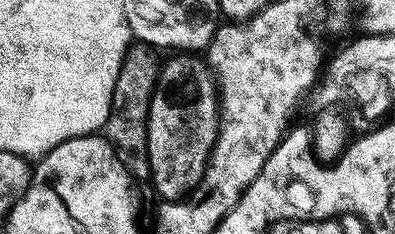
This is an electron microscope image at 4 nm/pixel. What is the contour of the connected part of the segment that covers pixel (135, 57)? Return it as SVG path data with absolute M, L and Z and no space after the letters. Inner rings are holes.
M135 41L127 50L120 76L116 80L116 88L110 105L110 119L104 127L105 137L110 139L114 149L118 151L122 162L135 176L146 176L150 172L150 163L146 157L146 121L150 115L150 101L158 85L160 71L155 47L144 42Z

